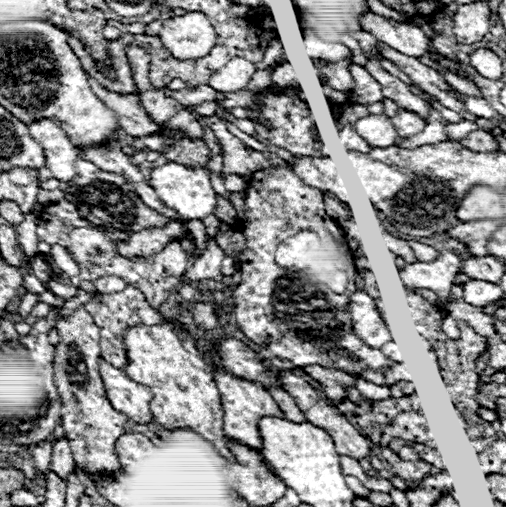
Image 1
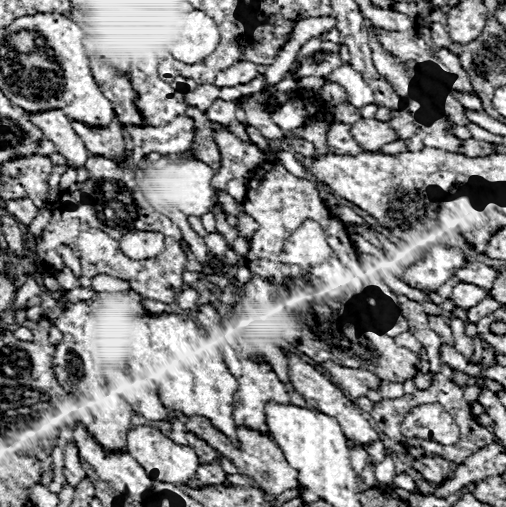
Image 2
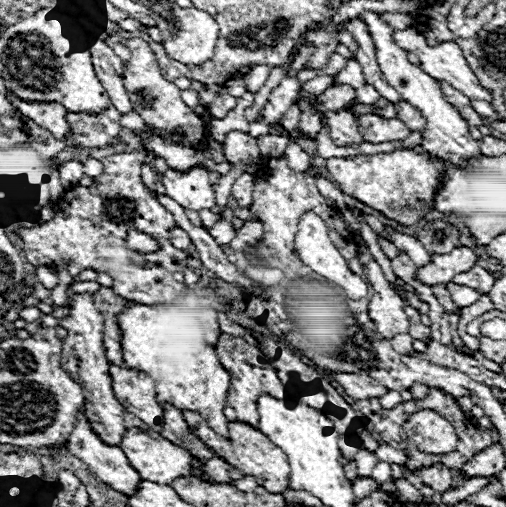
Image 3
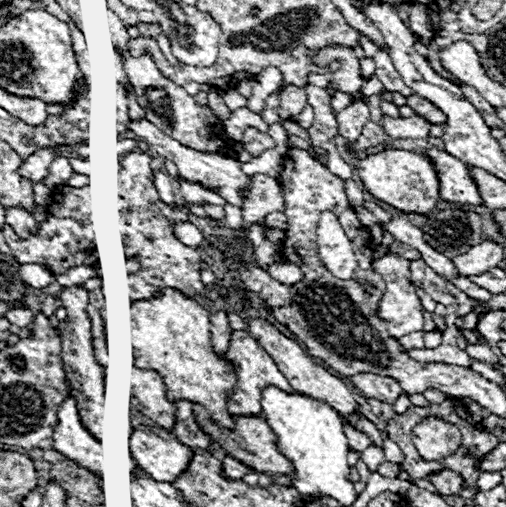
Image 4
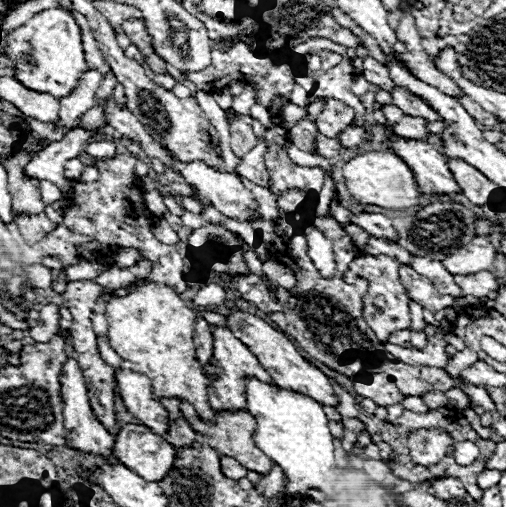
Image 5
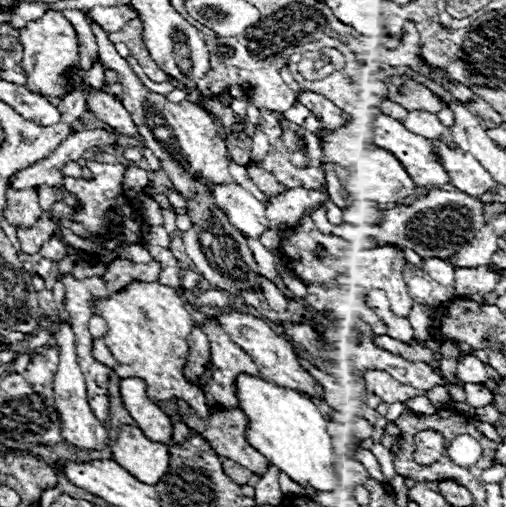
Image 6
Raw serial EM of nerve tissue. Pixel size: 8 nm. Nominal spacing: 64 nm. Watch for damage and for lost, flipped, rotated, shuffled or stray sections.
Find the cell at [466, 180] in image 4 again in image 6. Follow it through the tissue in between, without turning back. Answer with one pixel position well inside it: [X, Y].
[415, 154]

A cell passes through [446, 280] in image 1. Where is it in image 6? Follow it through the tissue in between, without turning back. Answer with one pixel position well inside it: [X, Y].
[480, 253]

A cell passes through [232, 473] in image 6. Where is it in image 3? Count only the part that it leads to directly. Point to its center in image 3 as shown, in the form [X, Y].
[216, 471]

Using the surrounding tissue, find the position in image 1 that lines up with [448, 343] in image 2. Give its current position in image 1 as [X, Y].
[456, 340]

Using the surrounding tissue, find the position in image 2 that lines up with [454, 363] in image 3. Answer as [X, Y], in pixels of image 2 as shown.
[457, 361]

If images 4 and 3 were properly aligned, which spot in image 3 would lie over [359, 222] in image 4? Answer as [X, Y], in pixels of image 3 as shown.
[341, 223]

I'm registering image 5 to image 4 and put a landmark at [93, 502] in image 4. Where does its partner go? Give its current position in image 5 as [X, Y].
[106, 501]

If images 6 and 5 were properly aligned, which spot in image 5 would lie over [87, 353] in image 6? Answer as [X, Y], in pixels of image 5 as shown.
[87, 349]

